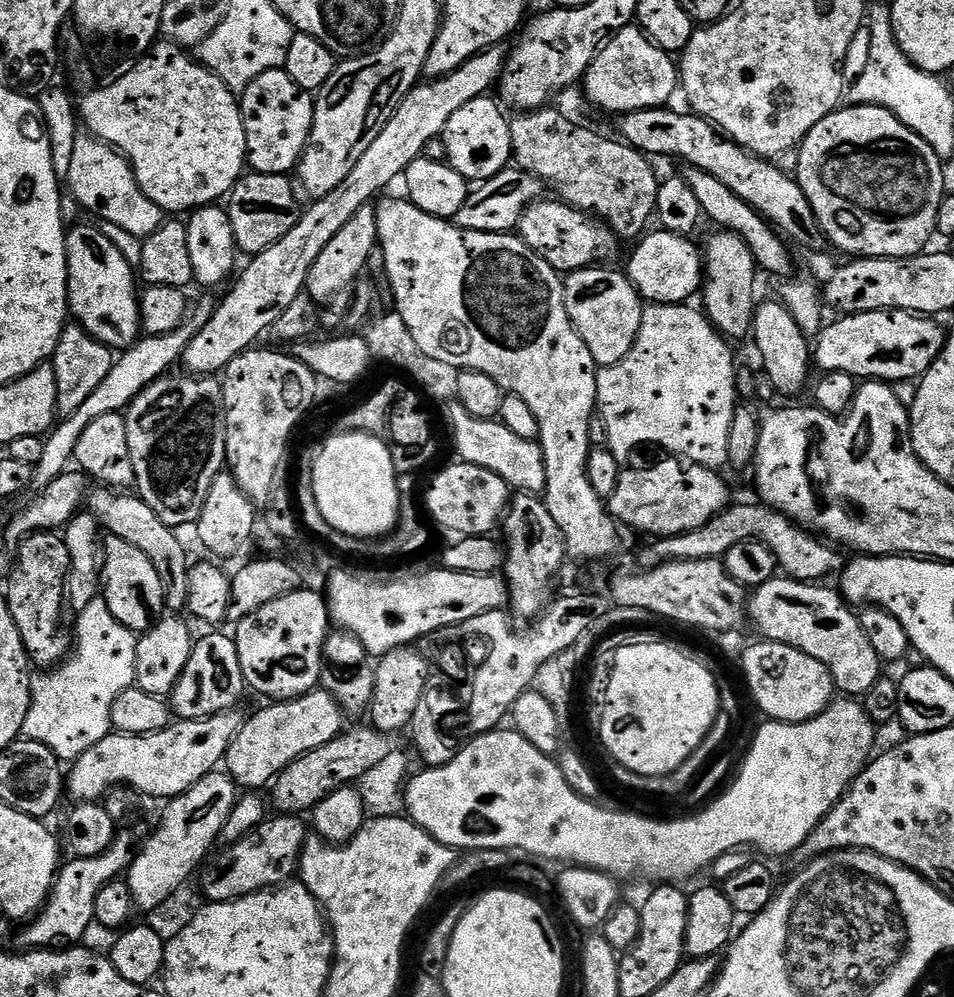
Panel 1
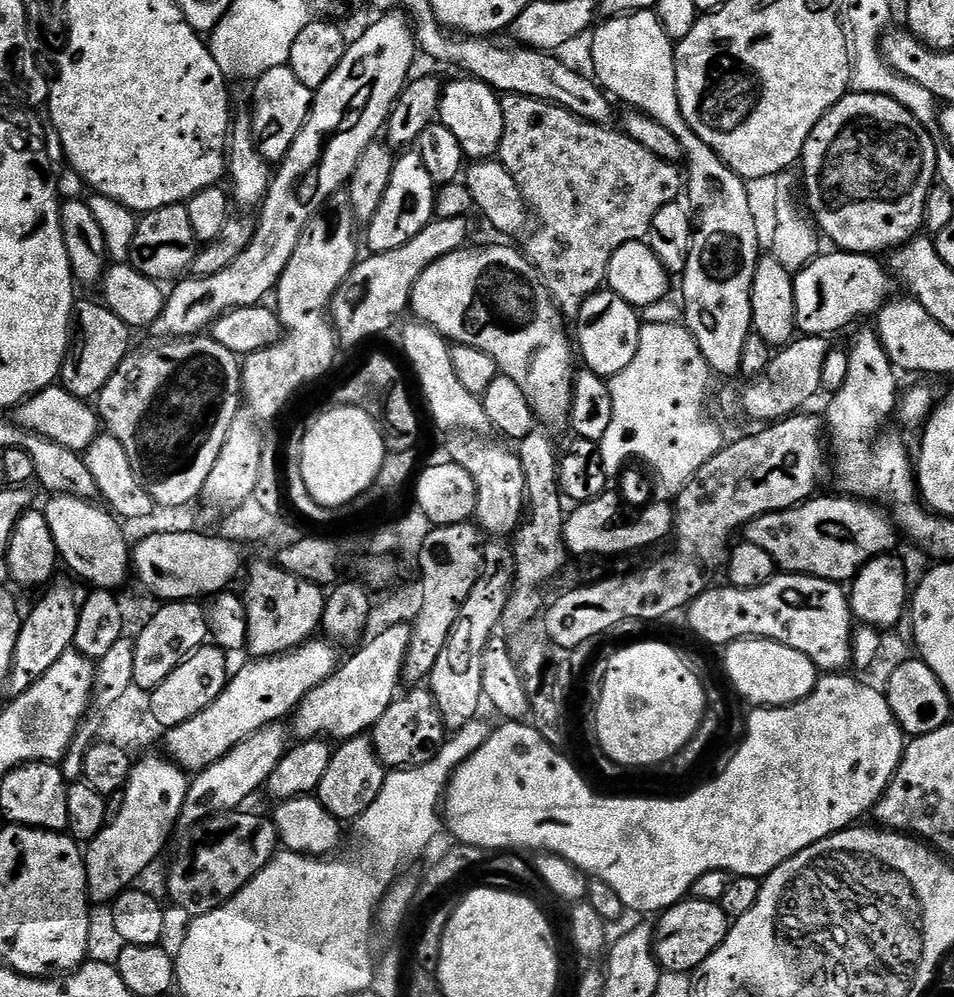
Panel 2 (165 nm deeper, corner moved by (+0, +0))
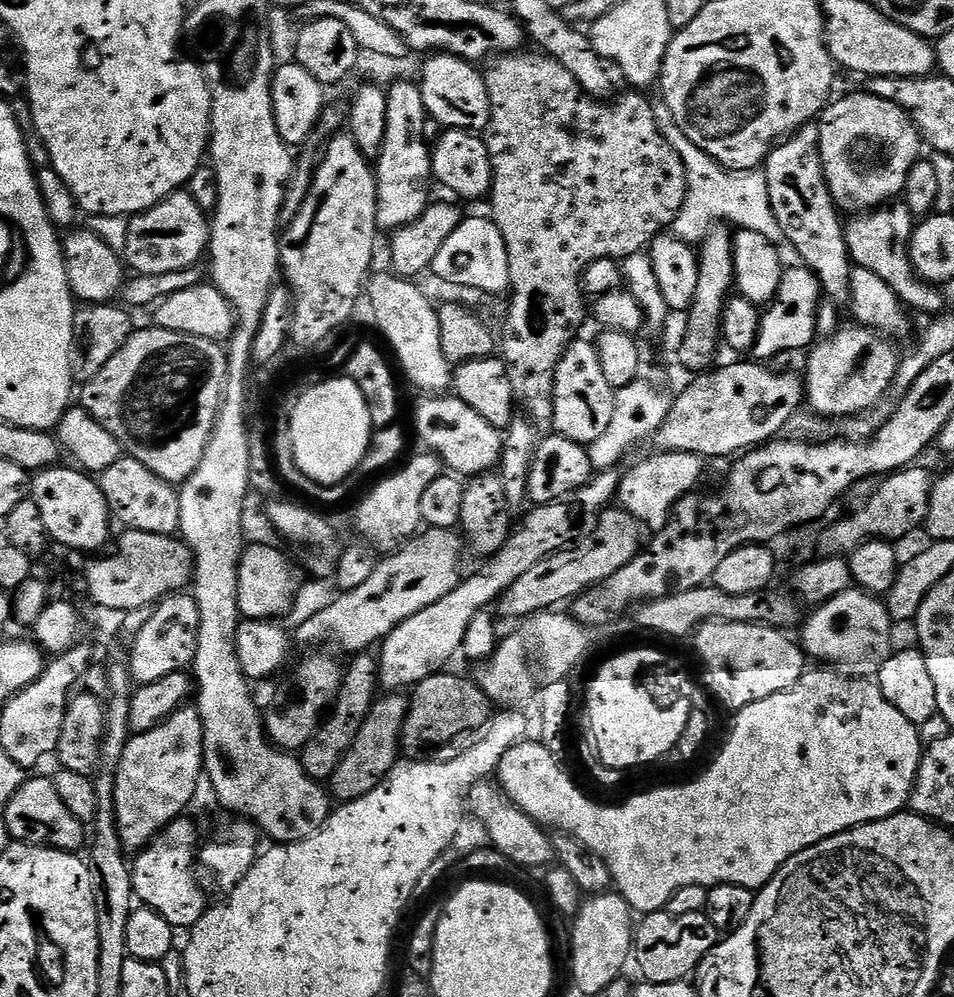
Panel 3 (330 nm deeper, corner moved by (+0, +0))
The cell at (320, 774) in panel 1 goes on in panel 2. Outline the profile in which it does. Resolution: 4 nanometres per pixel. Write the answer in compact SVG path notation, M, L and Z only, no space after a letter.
M416 686L408 690L408 693L403 696L404 693L399 698L393 700L392 705L386 710L386 714L382 714L382 718L378 718L378 722L370 730L370 739L375 745L376 756L383 767L388 770L406 768L411 764L419 766L435 760L440 747L446 742L443 716L439 712L439 708L429 689L424 686Z

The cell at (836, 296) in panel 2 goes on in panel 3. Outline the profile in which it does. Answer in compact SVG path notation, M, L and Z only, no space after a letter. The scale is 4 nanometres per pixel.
M803 266L789 267L785 271L776 299L763 309L760 317L760 336L756 340L754 356L760 362L772 362L783 352L796 352L799 348L808 350L817 339L816 315L822 303L820 279L816 273Z

